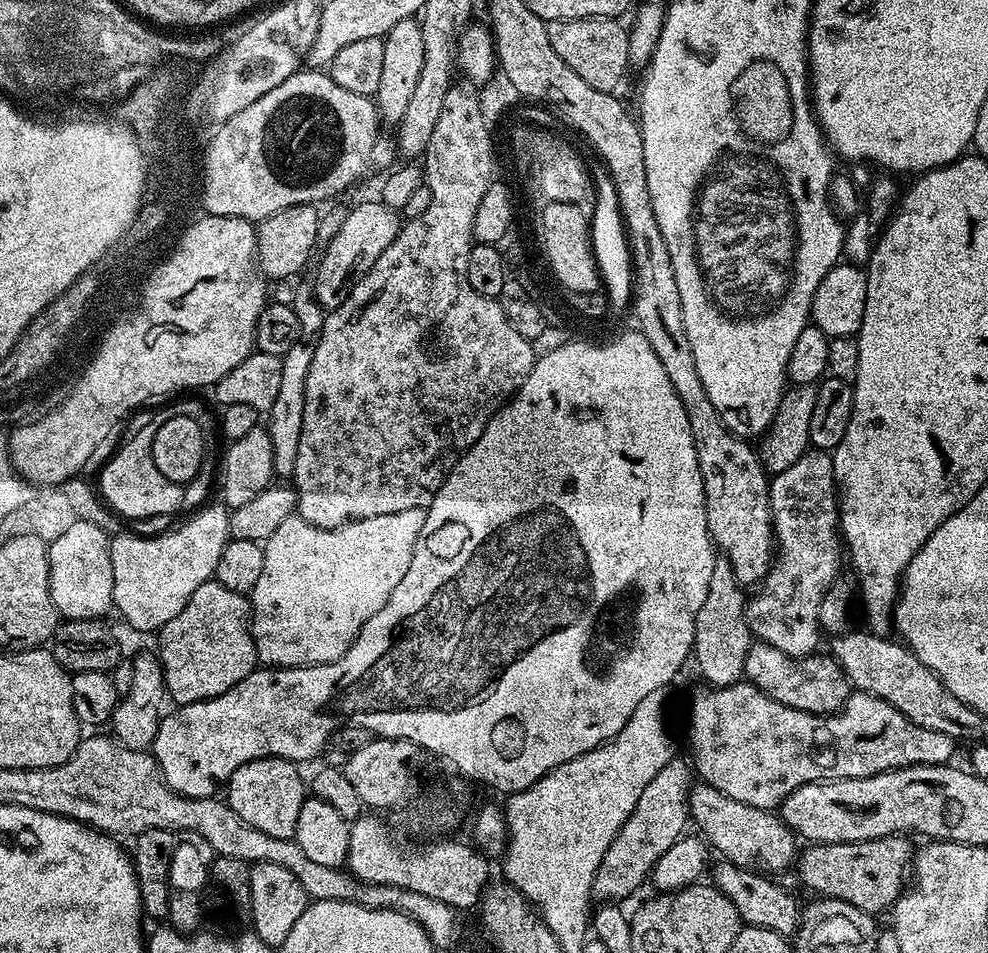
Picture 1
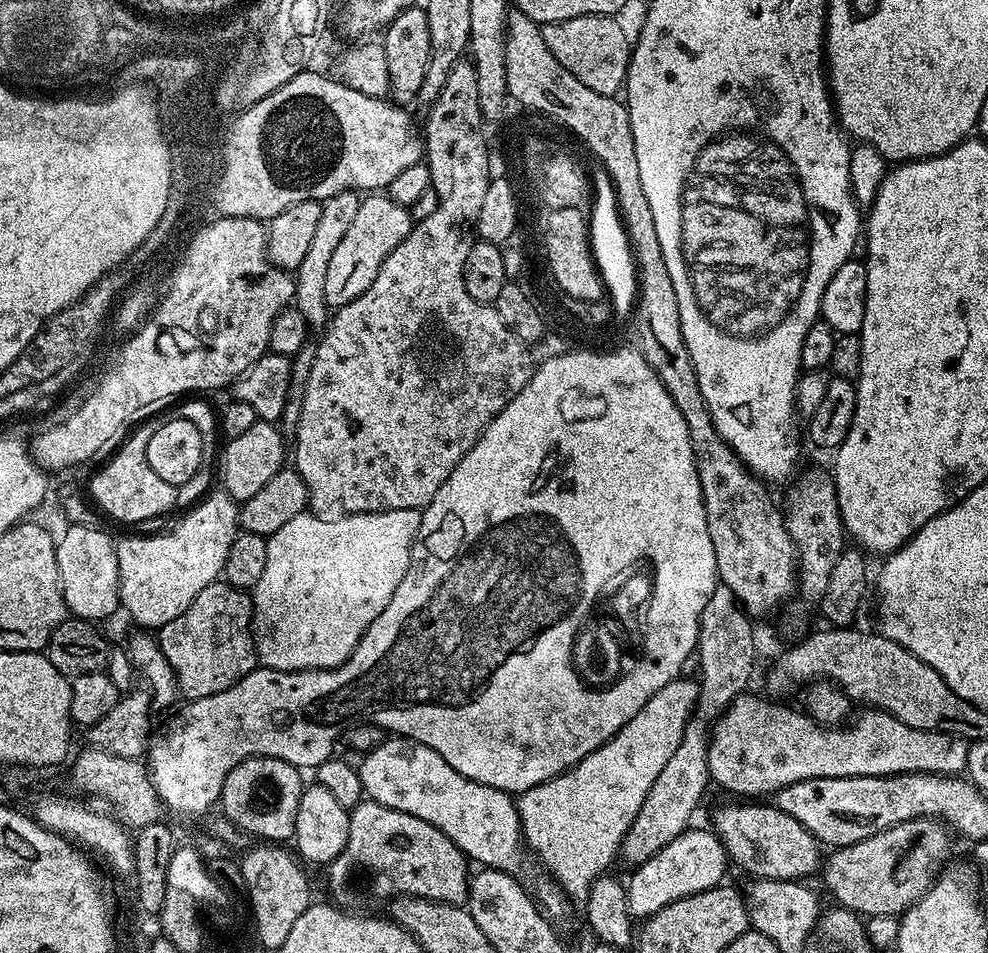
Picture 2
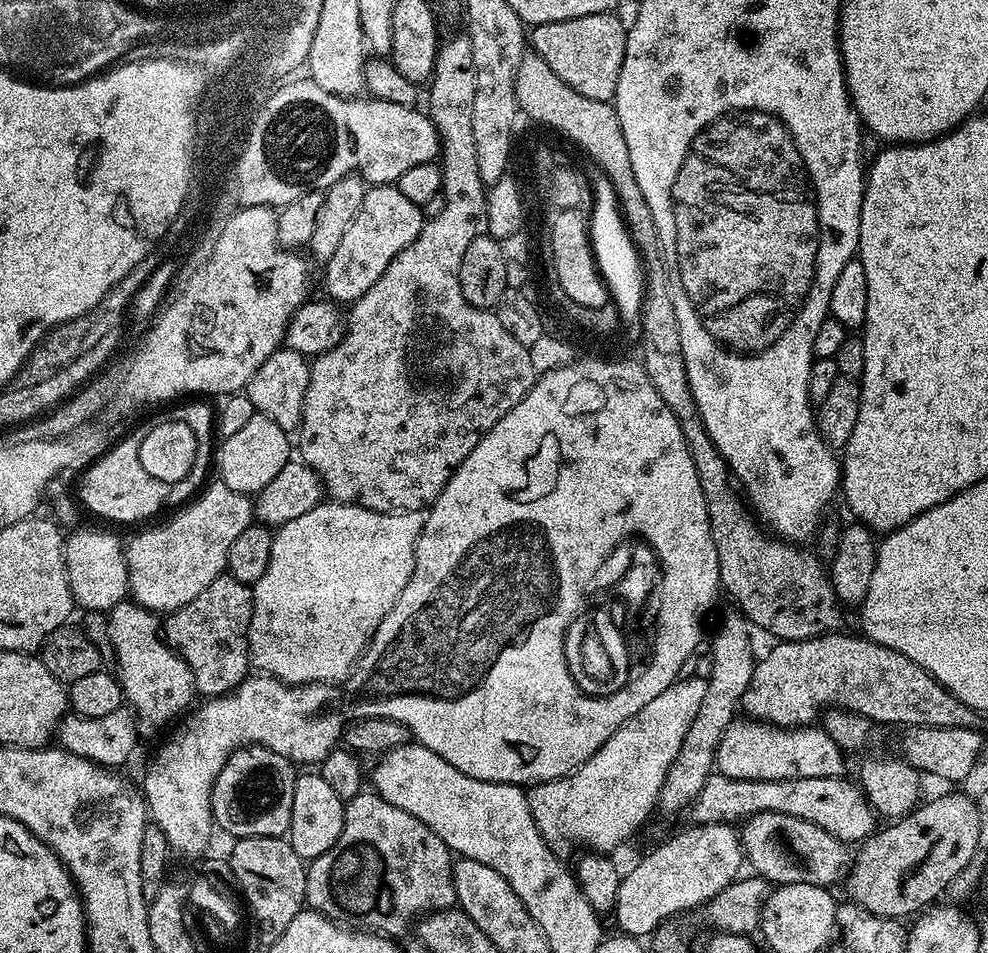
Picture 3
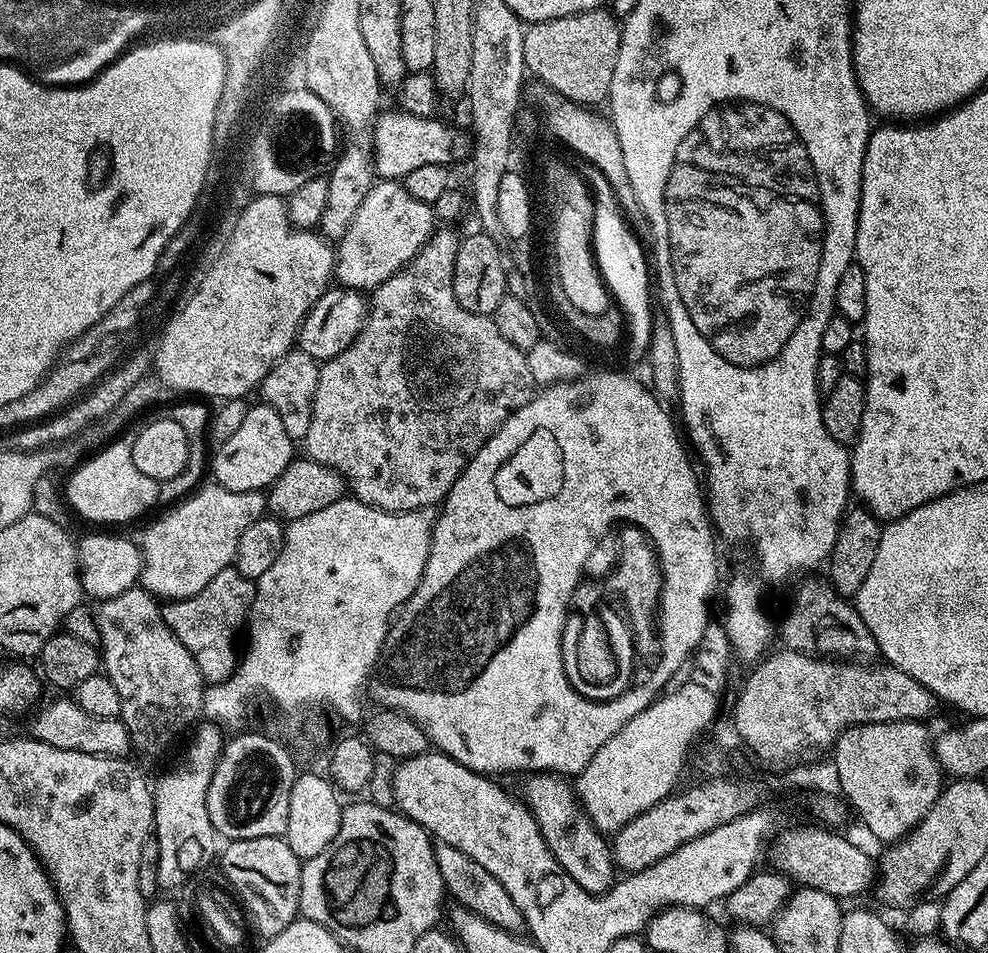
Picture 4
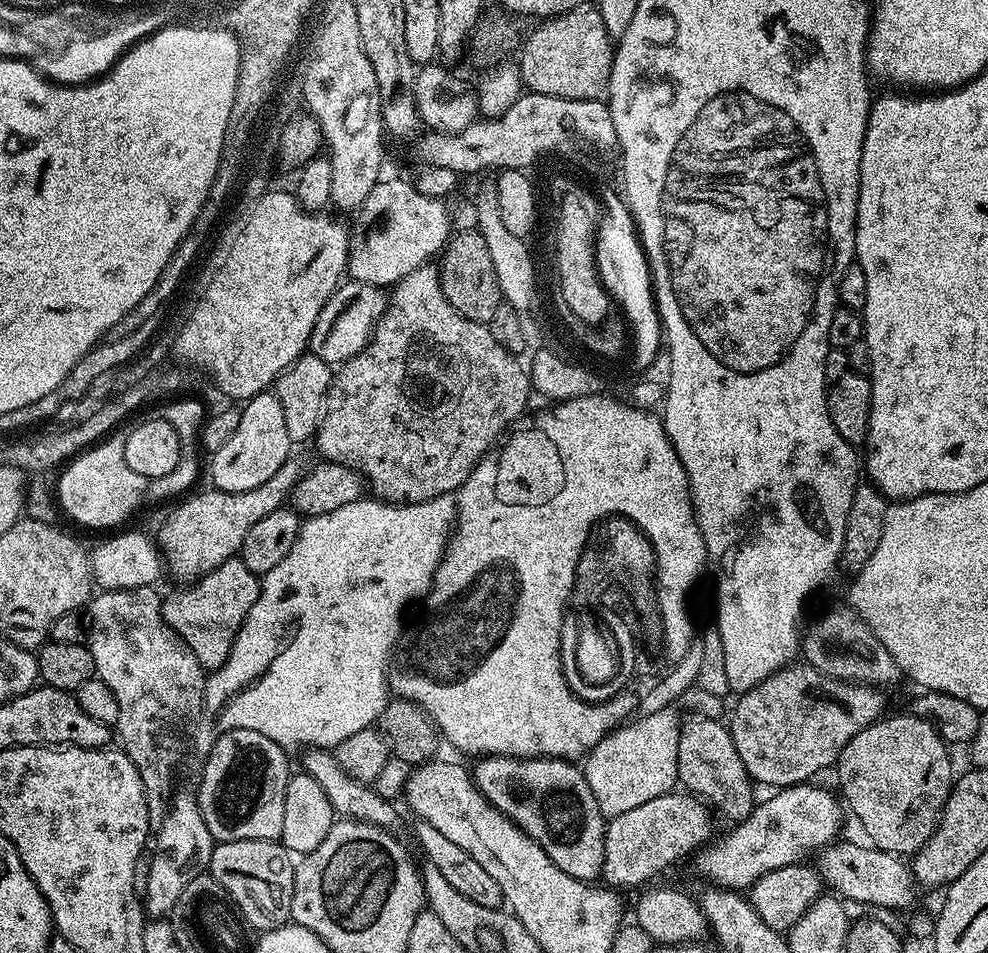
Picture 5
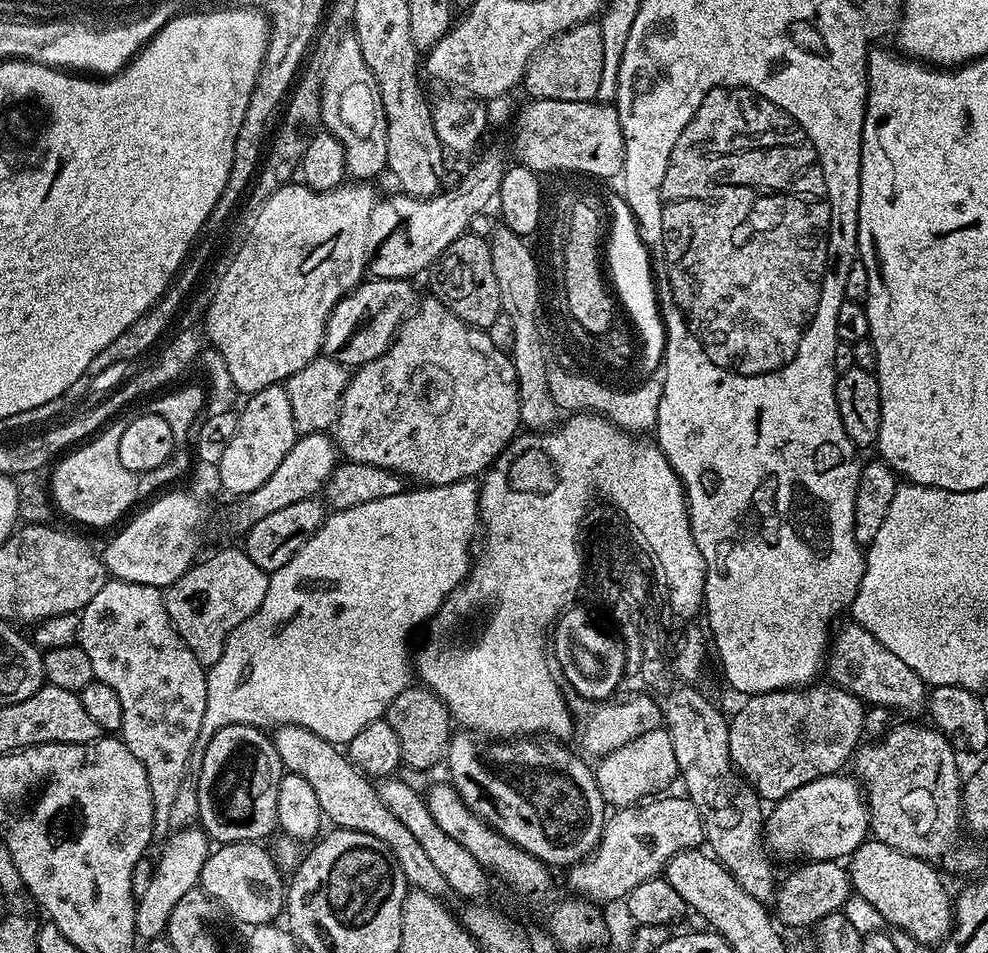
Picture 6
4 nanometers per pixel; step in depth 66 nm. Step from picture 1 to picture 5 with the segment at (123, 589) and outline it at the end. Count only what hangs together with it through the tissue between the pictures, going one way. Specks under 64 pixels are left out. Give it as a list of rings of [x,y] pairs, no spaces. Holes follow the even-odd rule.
[[[289,458],[280,467],[278,474],[273,474],[267,482],[262,482],[262,486],[254,486],[254,490],[197,491],[180,502],[185,504],[177,503],[172,517],[161,526],[160,536],[158,535],[158,547],[167,571],[169,568],[180,582],[195,582],[222,562],[233,559],[239,553],[250,526],[255,526],[275,508],[285,507],[286,501],[291,497],[292,487],[306,471],[306,464],[296,459]]]

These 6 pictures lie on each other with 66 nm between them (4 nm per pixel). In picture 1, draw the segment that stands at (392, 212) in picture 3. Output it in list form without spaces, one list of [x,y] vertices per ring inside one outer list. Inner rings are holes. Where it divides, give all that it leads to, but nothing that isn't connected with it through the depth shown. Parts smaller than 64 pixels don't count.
[[[379,198],[364,200],[361,204],[347,209],[347,216],[342,226],[323,245],[319,253],[320,265],[316,268],[314,287],[316,300],[323,309],[331,310],[344,301],[350,281],[357,274],[368,272],[370,266],[378,262],[382,250],[386,250],[386,246],[390,246],[390,242],[394,242],[394,238],[400,233],[401,223],[401,217],[393,209],[387,208]]]

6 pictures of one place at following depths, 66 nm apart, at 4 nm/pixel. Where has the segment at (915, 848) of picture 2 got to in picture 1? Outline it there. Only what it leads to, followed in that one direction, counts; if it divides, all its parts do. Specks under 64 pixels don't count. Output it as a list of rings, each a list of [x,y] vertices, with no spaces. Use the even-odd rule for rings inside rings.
[[[901,834],[845,844],[812,844],[799,853],[800,880],[817,897],[850,902],[863,912],[887,913],[905,891],[914,863],[914,844],[908,840]]]

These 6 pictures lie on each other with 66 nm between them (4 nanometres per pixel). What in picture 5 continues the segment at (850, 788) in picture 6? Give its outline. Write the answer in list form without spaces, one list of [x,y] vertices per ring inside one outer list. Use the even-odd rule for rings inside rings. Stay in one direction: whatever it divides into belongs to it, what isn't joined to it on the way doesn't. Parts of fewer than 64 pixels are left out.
[[[805,782],[773,791],[769,800],[762,801],[761,799],[745,820],[729,827],[729,832],[720,841],[717,839],[715,842],[709,843],[695,857],[701,874],[708,879],[707,883],[729,890],[748,890],[751,889],[752,884],[758,878],[762,878],[762,874],[766,874],[770,870],[778,870],[782,866],[807,861],[809,859],[808,855],[812,851],[815,853],[817,850],[827,848],[840,836],[838,835],[840,823],[843,822],[844,816],[846,817],[845,809],[842,807],[837,793],[832,792],[819,788],[816,782]]]

